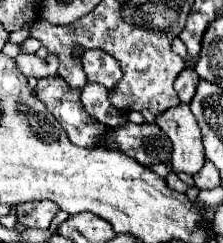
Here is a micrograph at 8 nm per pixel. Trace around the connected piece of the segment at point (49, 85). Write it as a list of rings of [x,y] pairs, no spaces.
[[[54,75],[38,79],[36,95],[52,111],[74,145],[100,147],[100,137],[108,133],[108,125],[86,113],[80,101],[80,89],[72,89],[60,75]]]

